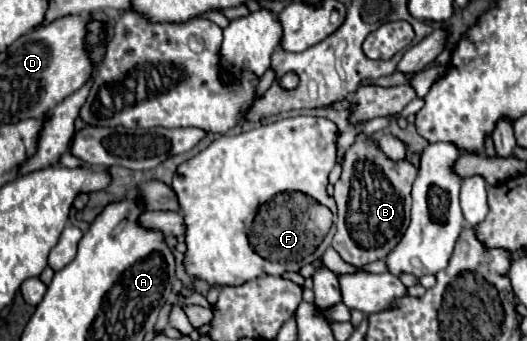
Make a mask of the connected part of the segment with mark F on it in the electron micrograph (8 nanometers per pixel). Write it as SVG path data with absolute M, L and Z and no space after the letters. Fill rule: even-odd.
M292 116L263 123L239 136L221 136L195 158L183 162L173 176L171 188L177 194L179 214L185 222L185 272L205 280L209 286L239 286L263 274L281 276L285 272L299 272L302 266L320 258L331 246L336 232L337 206L327 194L327 176L335 166L337 136L337 126L325 118ZM293 190L311 198L283 198L283 192ZM311 202L321 202L333 212L333 226L326 236L319 228L313 228Z

